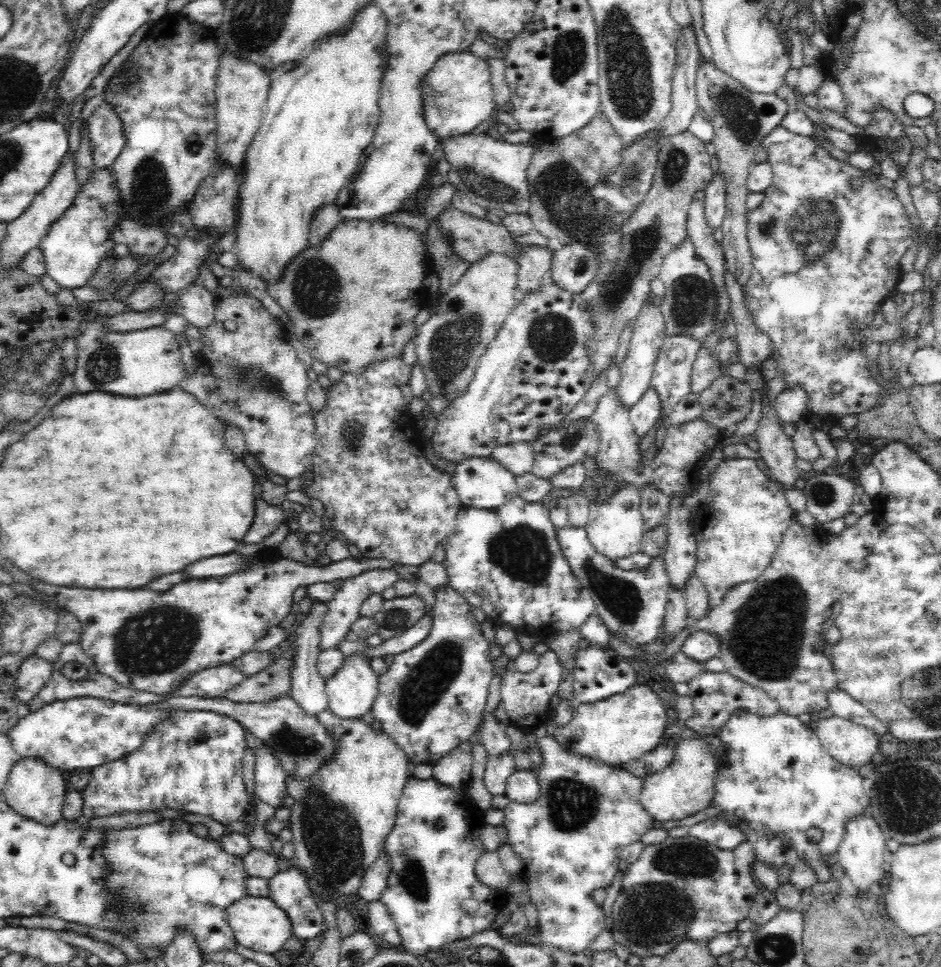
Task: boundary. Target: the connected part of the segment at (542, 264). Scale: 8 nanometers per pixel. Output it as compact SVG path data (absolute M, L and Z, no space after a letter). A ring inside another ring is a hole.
M530 244L523 246L517 256L518 283L516 300L521 299L526 292L538 290L540 284L544 284L551 268L553 249L550 247Z

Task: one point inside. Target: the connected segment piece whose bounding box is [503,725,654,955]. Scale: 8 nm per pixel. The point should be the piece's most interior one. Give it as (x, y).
(569, 841)

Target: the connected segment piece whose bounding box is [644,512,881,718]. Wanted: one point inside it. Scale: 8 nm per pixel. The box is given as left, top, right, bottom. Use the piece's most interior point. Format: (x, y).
(769, 629)

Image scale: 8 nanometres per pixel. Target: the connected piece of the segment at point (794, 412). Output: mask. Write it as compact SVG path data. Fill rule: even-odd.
M792 385L784 389L774 401L775 409L784 424L797 423L804 417L808 410L808 402L810 395L802 385Z

